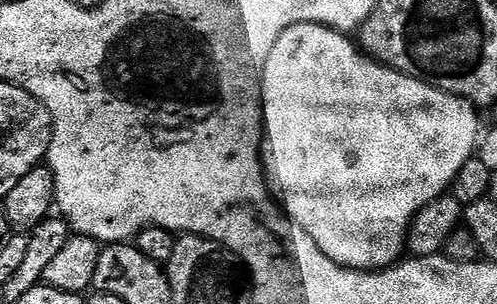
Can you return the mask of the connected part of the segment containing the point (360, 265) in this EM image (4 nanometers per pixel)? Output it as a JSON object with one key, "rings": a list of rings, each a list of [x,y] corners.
{"rings":[[[319,23],[293,25],[285,33],[281,33],[277,45],[273,45],[269,53],[261,80],[263,88],[261,158],[266,178],[287,218],[301,225],[301,229],[305,229],[305,233],[313,237],[317,249],[321,249],[325,257],[329,257],[337,265],[354,271],[382,271],[384,267],[394,267],[404,258],[407,230],[417,217],[417,213],[425,209],[425,205],[429,205],[433,200],[440,199],[455,182],[461,165],[465,165],[465,161],[469,161],[476,154],[481,143],[480,112],[459,95],[450,95],[448,91],[434,87],[431,83],[424,83],[421,79],[414,79],[411,75],[402,75],[399,71],[392,71],[390,67],[376,63],[352,40],[351,44],[347,39],[350,38],[344,32],[335,31],[332,27],[322,27]]]}

